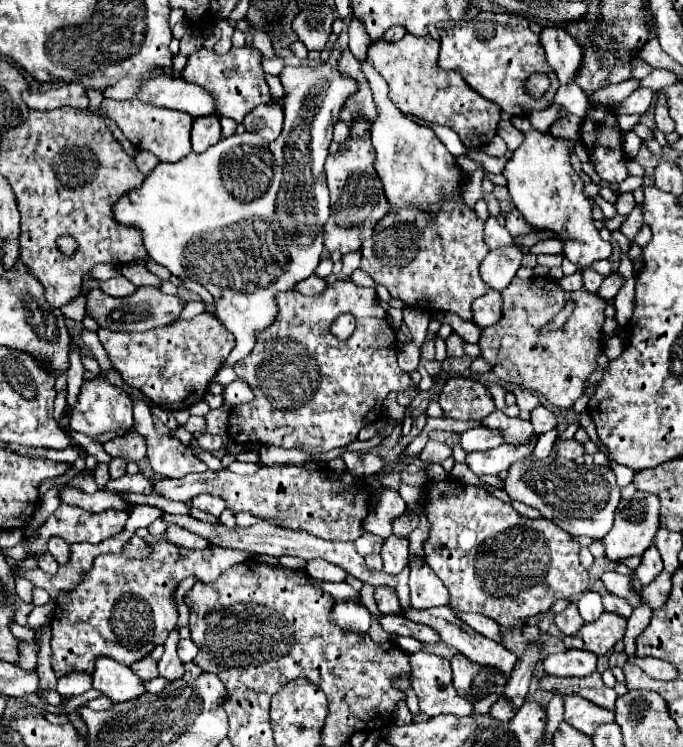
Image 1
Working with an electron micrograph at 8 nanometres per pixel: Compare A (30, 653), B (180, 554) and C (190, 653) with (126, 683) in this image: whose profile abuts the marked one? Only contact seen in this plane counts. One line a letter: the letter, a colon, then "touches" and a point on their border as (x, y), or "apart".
A: apart
B: touches (110, 658)
C: apart

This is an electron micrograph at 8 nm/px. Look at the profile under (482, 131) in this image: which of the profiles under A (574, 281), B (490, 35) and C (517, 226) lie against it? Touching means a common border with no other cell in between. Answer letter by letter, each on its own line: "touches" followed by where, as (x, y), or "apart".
A: apart
B: touches (464, 80)
C: apart

